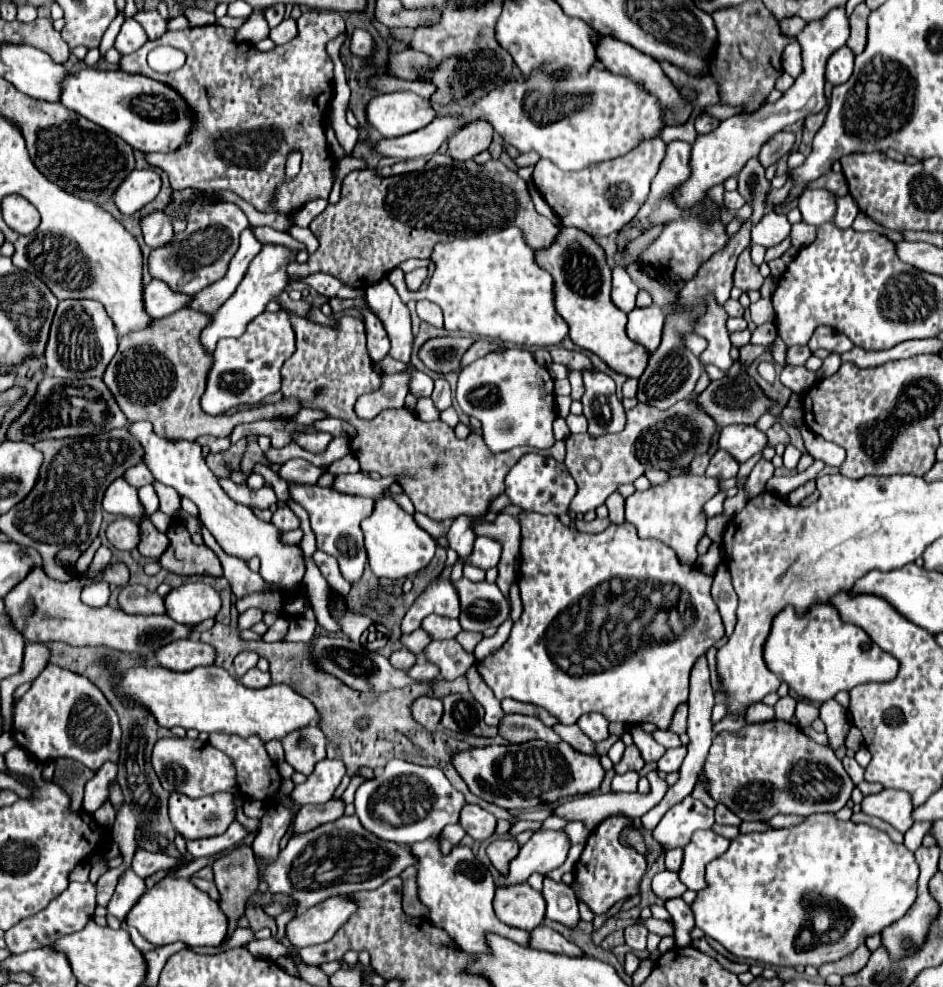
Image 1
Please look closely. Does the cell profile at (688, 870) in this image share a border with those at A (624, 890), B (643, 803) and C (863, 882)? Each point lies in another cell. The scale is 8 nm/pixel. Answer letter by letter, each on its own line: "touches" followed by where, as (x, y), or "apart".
A: apart
B: apart
C: touches (710, 862)

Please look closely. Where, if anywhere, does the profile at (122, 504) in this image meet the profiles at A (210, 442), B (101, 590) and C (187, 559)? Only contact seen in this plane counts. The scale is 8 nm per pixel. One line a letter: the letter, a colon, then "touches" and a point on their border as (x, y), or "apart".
A: apart
B: apart
C: apart

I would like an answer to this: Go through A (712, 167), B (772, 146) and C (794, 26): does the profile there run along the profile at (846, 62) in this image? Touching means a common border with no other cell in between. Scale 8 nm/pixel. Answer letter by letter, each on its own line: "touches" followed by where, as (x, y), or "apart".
A: touches (828, 58)
B: apart
C: apart

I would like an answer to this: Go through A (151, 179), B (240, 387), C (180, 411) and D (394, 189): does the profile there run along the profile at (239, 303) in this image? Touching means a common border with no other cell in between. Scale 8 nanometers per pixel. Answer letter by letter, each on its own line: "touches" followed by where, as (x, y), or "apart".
A: apart
B: touches (240, 335)
C: touches (200, 335)
D: touches (286, 269)

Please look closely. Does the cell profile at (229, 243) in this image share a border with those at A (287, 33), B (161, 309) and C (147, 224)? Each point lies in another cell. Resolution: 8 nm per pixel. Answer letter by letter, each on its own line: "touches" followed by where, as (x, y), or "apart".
A: apart
B: touches (171, 288)
C: touches (167, 244)

